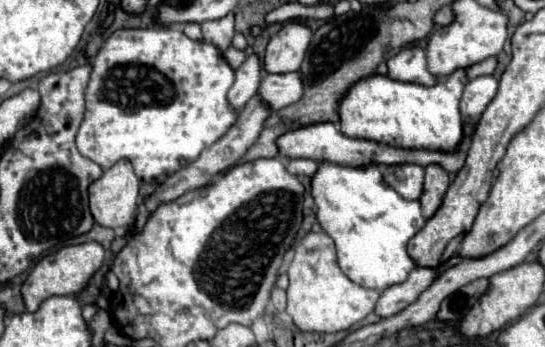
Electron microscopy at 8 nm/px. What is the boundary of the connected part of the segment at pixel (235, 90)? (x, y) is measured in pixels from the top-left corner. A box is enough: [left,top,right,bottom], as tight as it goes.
[227,56,261,110]

